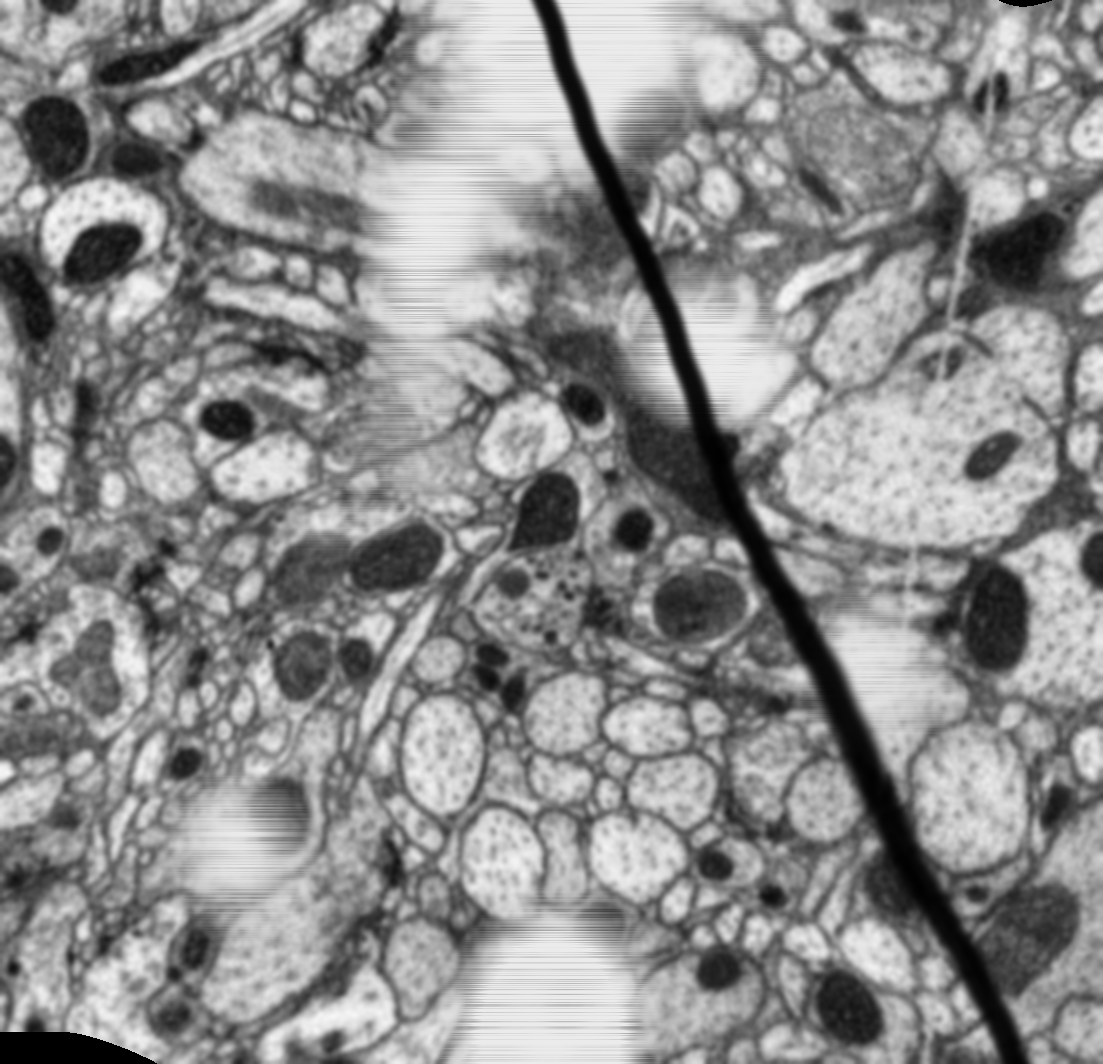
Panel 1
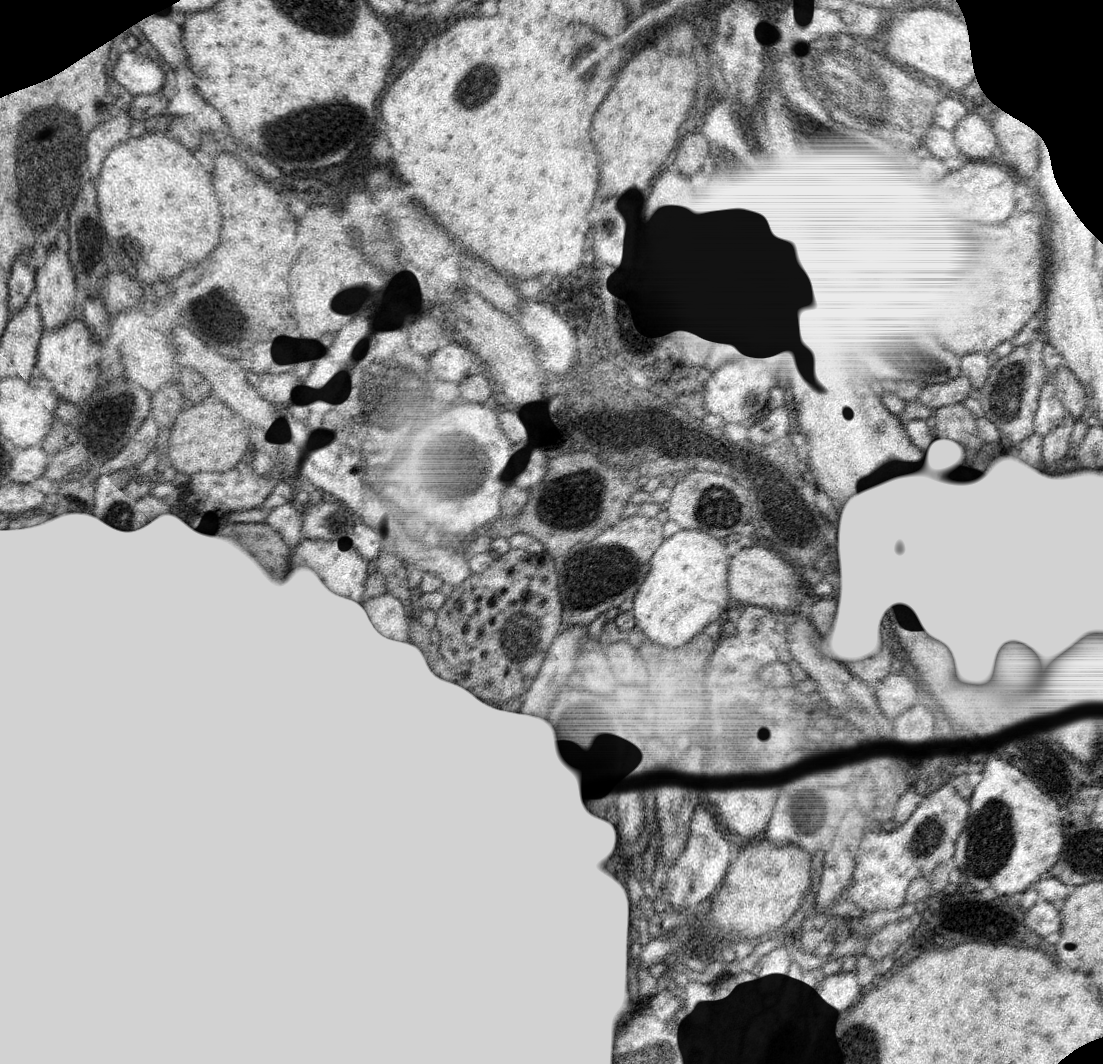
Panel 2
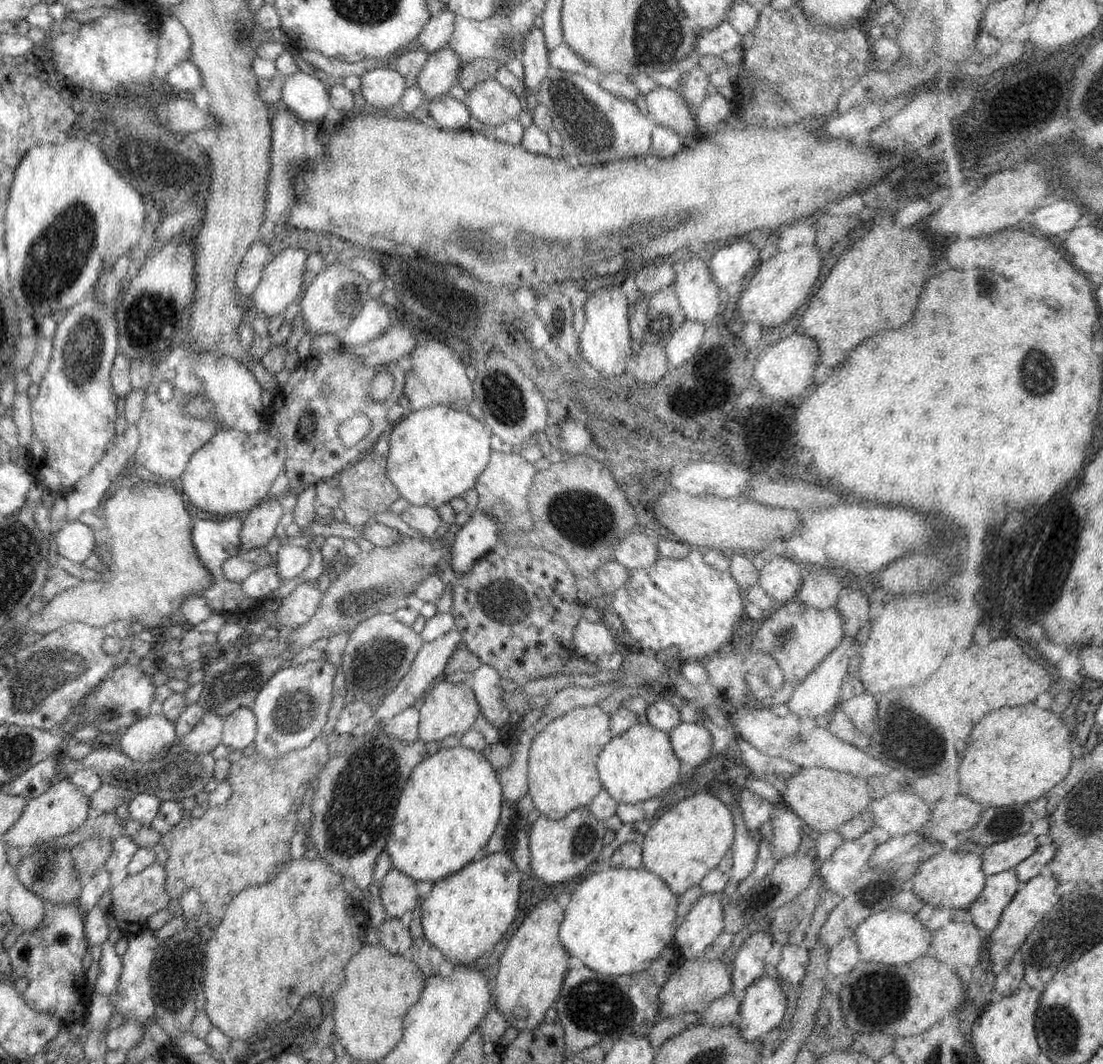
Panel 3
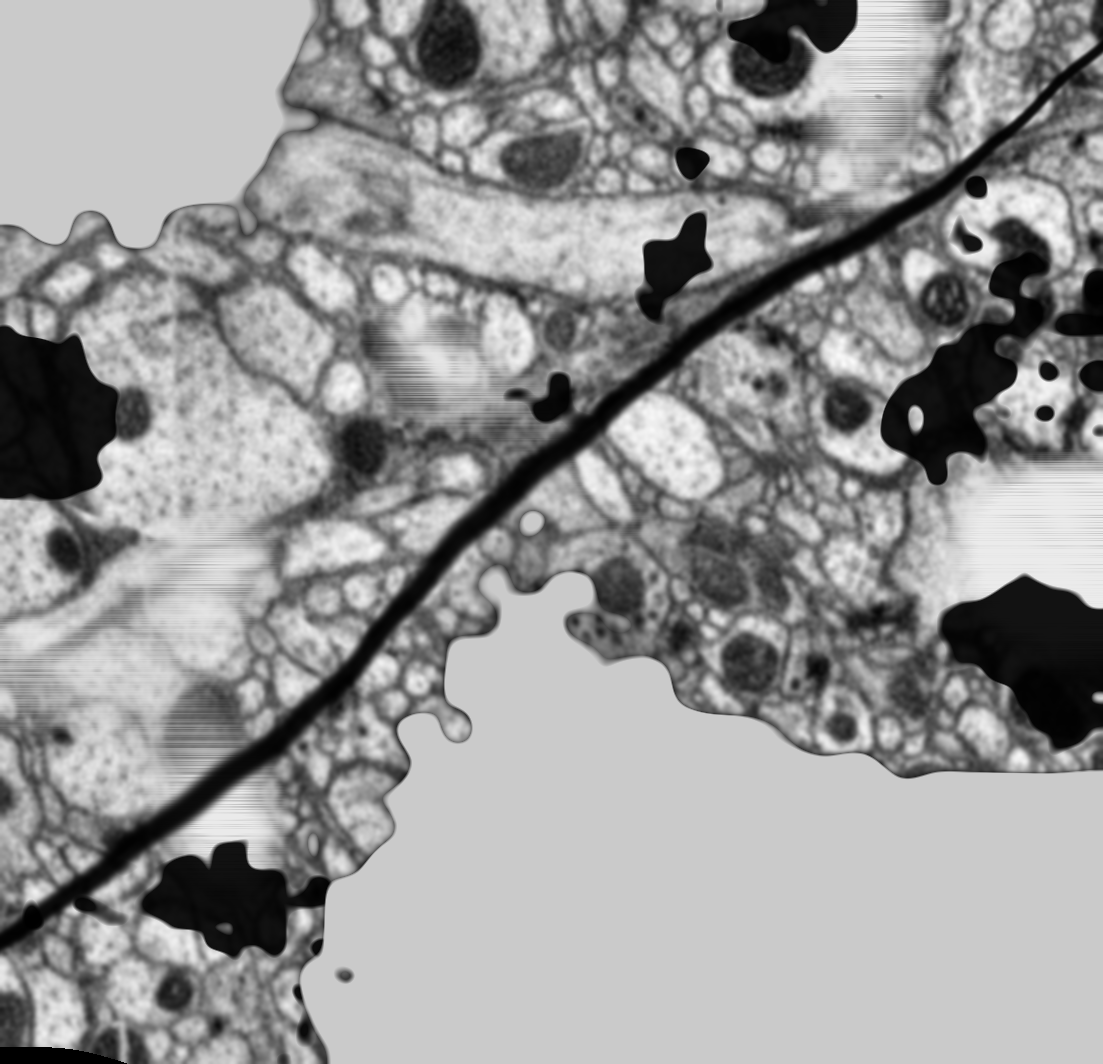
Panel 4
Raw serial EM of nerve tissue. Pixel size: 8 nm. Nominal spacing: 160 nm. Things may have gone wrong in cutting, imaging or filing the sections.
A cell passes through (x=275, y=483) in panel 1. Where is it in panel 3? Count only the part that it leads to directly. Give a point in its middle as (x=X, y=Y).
(x=228, y=476)

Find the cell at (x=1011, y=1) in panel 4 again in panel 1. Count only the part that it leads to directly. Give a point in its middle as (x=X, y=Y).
(x=178, y=10)

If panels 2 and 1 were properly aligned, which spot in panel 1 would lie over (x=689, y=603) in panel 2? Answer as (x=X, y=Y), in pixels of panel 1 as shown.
(x=504, y=442)

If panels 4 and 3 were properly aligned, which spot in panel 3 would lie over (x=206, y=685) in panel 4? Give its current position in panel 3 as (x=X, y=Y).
(x=901, y=692)

